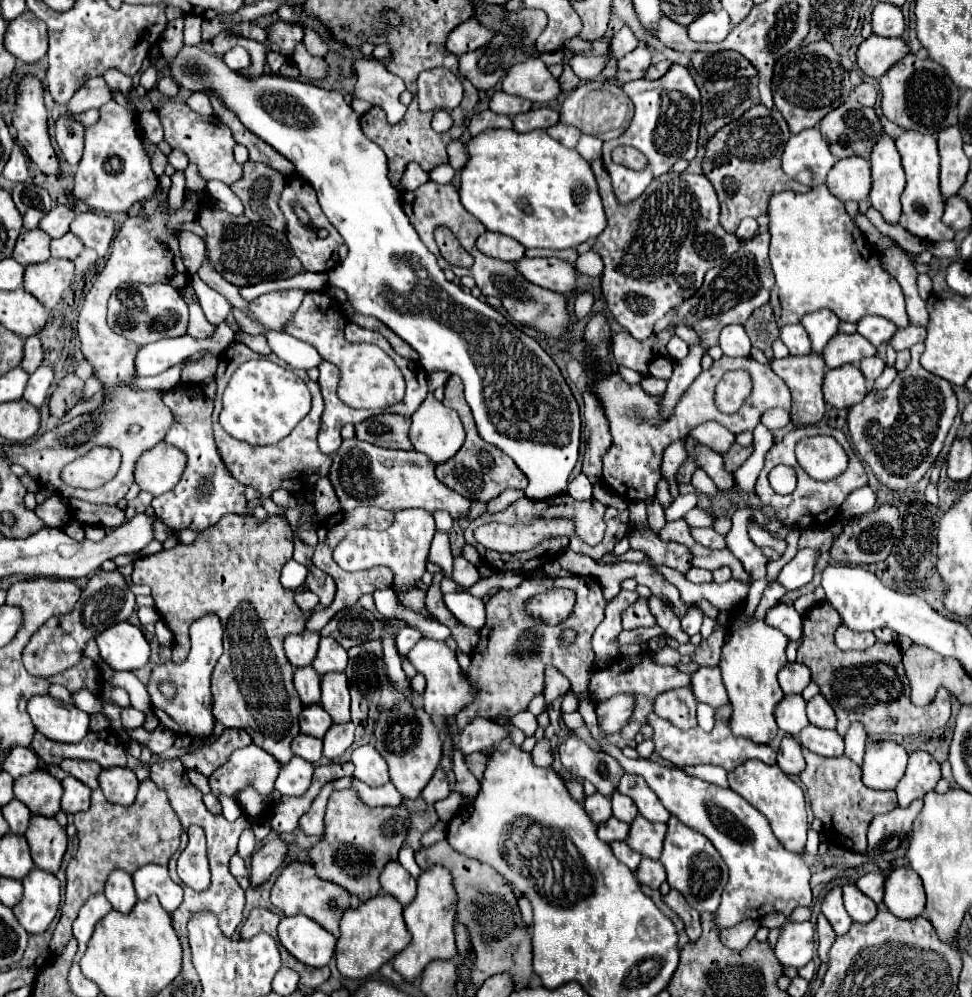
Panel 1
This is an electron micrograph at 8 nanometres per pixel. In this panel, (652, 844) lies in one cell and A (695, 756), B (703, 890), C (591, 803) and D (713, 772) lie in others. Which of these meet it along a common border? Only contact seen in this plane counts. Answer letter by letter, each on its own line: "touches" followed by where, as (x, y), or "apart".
A: apart
B: touches (663, 840)
C: apart
D: apart

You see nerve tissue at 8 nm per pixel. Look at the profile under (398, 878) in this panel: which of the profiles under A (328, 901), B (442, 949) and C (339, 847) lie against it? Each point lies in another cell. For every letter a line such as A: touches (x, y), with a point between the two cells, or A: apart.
A: apart
B: touches (415, 894)
C: touches (381, 871)

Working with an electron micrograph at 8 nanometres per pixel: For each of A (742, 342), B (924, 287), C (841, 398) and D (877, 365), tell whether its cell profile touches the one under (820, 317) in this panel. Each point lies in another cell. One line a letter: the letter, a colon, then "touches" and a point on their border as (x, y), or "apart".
A: apart
B: apart
C: apart
D: apart

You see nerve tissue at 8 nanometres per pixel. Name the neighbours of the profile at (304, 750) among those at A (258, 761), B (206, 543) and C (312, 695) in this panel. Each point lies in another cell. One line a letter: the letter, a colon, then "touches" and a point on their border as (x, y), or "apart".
A: apart
B: touches (291, 743)
C: apart

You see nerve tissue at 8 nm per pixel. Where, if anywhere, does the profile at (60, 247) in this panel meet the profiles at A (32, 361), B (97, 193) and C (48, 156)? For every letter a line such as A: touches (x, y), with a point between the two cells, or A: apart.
A: apart
B: apart
C: apart

